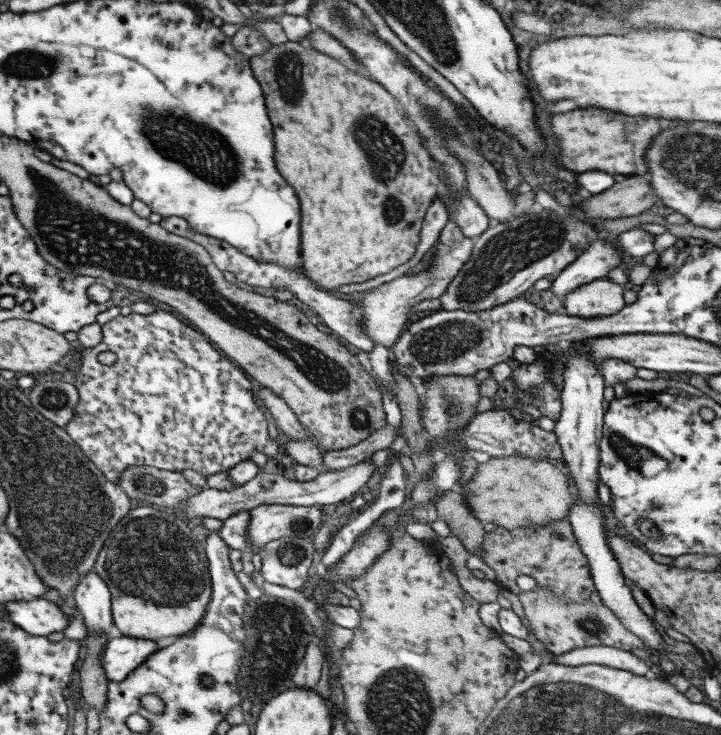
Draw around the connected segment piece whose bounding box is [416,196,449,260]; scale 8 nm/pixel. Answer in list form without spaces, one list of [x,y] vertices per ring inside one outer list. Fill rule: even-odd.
[[[436,196],[434,201],[430,203],[422,223],[421,238],[416,250],[419,260],[424,258],[433,248],[434,244],[436,244],[438,235],[440,235],[440,231],[442,231],[444,225],[448,222],[448,219],[446,205]]]

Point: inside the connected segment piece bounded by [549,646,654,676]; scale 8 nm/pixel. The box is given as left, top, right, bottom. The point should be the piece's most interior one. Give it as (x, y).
(605, 655)

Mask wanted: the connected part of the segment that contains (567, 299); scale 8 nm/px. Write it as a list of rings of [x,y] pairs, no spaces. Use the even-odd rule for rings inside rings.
[[[608,278],[572,288],[572,292],[564,296],[564,312],[584,319],[613,316],[624,305],[624,288]]]

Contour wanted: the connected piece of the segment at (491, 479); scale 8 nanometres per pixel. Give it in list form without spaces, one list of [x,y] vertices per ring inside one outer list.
[[[520,456],[490,457],[484,464],[478,463],[476,473],[460,493],[472,514],[487,527],[498,526],[508,530],[528,525],[546,525],[558,519],[567,519],[568,511],[572,511],[572,505],[576,501],[576,494],[570,492],[568,478],[559,469],[559,465],[551,460]]]

